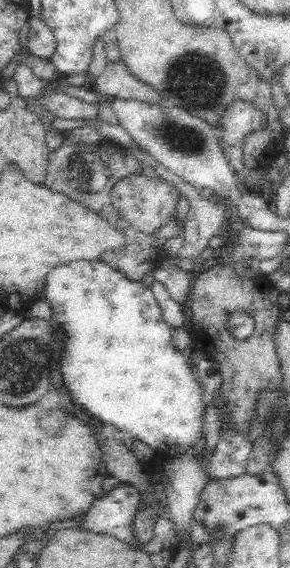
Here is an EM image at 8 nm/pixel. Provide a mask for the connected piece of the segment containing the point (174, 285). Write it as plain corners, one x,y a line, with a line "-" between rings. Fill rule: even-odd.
158,265
152,270
153,281
164,284
171,298
176,303
181,304
183,308
185,308
188,302
193,275
193,272
179,269
177,266
166,268

